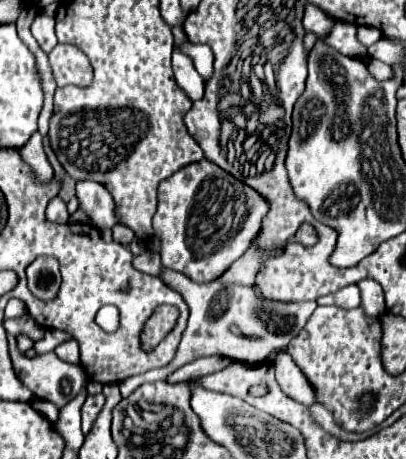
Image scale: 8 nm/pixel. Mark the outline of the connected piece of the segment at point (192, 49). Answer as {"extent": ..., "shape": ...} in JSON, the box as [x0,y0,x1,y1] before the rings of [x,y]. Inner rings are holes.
{"extent":[179,42,213,78],"shape":[[[183,42],[183,44],[179,46],[179,50],[193,60],[197,72],[199,72],[203,78],[211,78],[211,74],[213,74],[213,54],[211,54],[211,48],[209,48],[209,46]]]}

